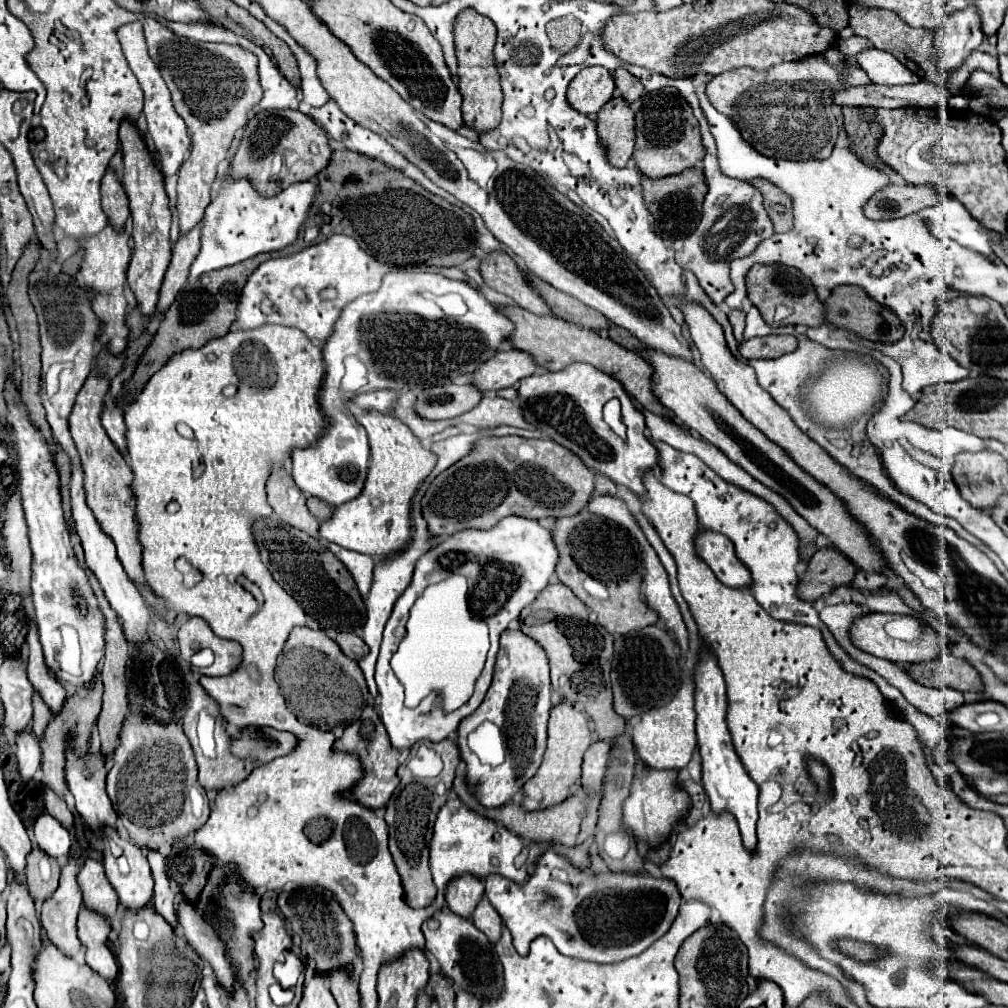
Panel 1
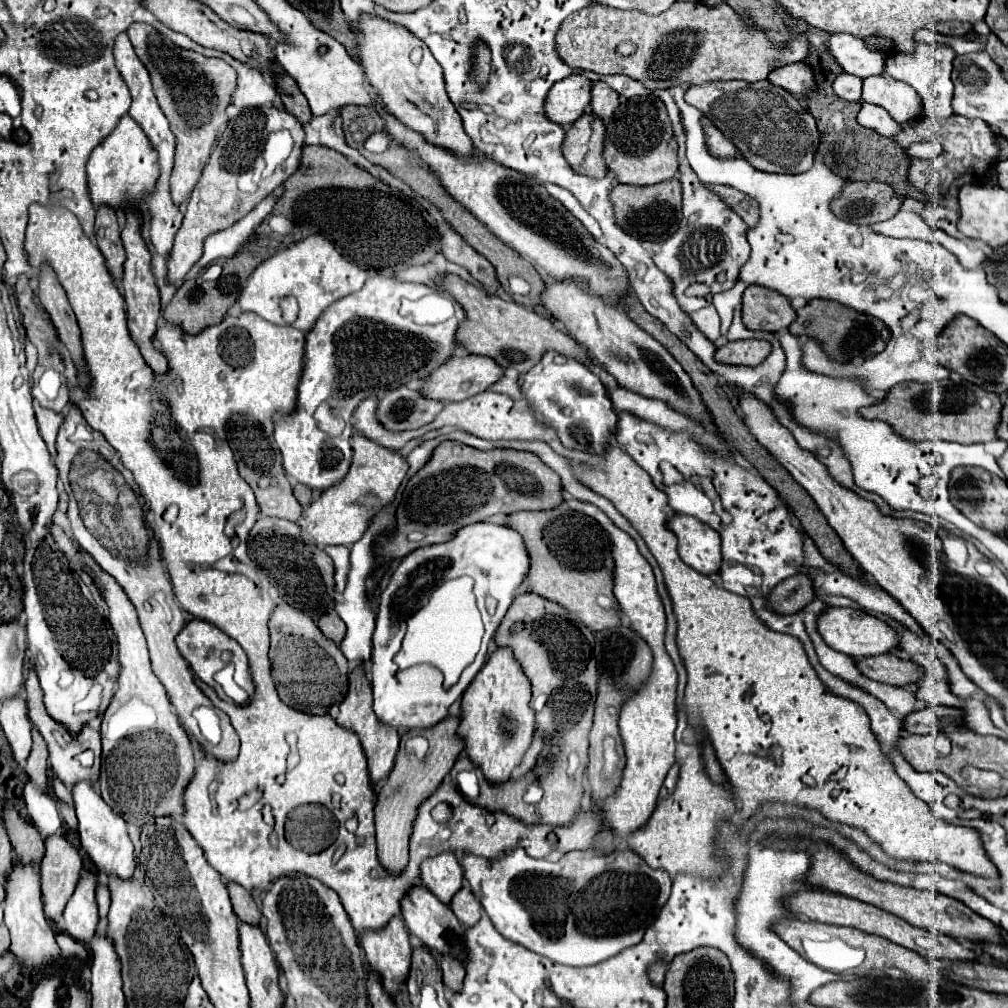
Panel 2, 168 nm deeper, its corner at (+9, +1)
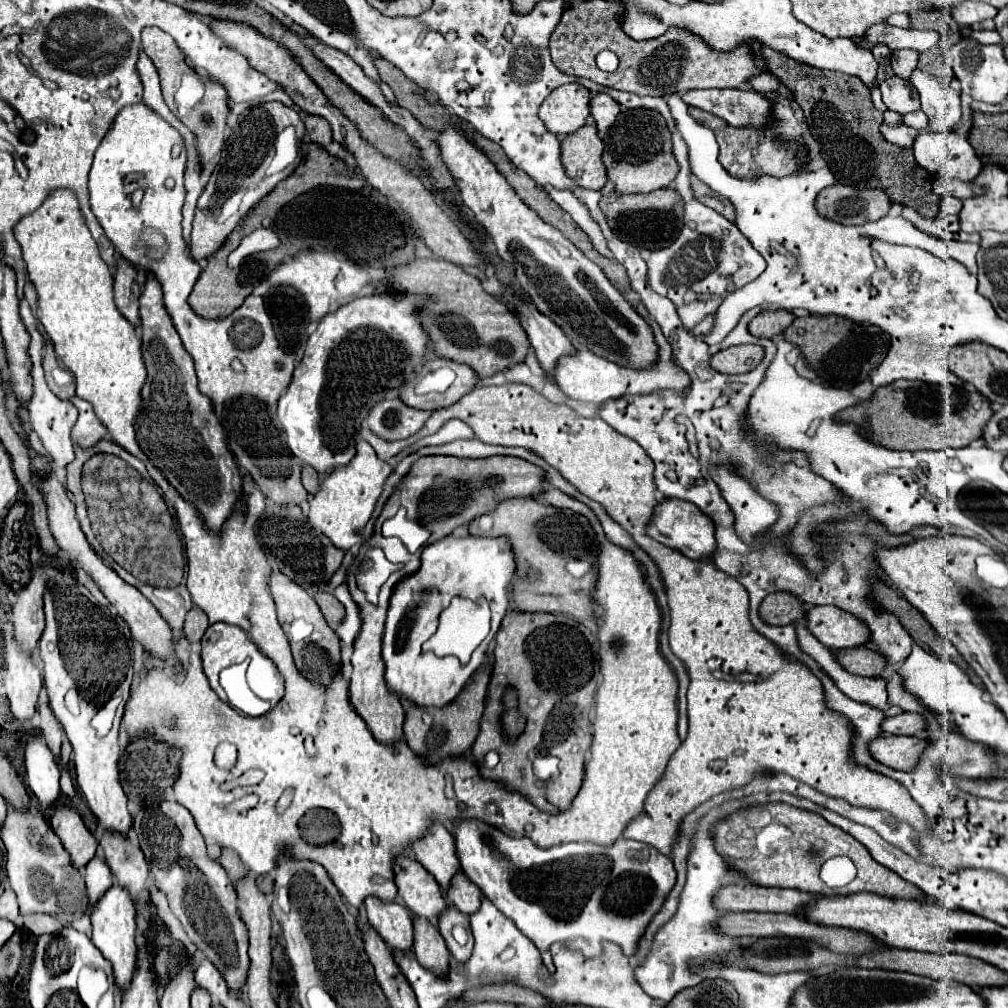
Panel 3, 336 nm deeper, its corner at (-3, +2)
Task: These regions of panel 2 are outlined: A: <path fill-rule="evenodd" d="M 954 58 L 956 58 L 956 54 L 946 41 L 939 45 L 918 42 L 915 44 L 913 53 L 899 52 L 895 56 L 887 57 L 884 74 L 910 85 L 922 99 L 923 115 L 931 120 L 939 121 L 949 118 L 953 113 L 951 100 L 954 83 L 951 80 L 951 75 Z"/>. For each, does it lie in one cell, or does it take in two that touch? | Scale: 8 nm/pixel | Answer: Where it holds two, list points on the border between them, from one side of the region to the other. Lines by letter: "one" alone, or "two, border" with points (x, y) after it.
A: one

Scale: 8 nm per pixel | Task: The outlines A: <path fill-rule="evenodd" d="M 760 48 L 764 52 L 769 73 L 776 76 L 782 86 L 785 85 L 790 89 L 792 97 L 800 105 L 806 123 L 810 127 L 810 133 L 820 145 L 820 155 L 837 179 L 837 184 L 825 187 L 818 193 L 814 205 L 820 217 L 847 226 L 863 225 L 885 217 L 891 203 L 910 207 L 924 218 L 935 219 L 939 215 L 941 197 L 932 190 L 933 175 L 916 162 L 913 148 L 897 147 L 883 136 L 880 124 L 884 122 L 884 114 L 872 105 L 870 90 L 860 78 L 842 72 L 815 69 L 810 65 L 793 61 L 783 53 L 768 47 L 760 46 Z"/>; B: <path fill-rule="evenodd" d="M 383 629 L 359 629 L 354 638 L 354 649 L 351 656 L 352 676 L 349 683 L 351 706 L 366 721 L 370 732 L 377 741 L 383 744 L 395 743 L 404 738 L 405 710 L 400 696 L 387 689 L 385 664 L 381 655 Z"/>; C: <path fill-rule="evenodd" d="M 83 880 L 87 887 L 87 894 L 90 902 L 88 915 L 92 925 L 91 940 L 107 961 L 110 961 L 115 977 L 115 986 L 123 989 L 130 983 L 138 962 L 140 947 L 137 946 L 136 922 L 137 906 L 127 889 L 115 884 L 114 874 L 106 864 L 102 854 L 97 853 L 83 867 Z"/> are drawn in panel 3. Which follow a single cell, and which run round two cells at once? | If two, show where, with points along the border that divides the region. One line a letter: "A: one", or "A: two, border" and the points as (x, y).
A: two, border (837, 182), (850, 184), (856, 188), (880, 188), (891, 202)
B: one
C: two, border (114, 884), (101, 895), (90, 907)

